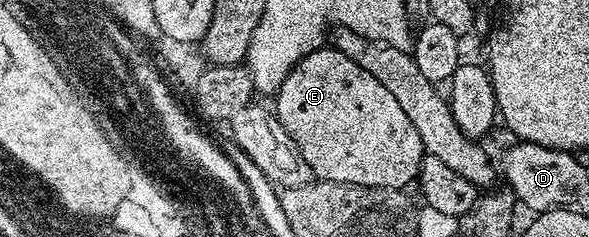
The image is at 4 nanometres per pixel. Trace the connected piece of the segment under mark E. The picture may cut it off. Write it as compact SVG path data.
M331 48L310 52L288 73L286 80L282 80L274 101L276 119L290 132L290 140L298 144L302 160L310 164L319 181L404 190L419 179L420 165L426 157L422 136L418 136L393 94L379 80L374 80L366 68L358 68L350 56L342 56L342 52Z

